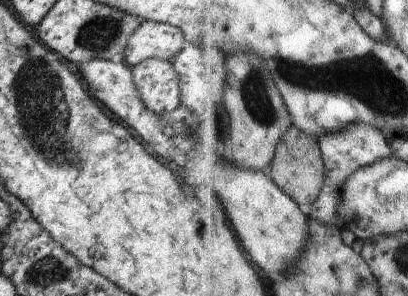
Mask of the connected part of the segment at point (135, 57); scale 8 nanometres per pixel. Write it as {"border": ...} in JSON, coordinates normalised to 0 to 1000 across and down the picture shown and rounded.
{"border":[[[346,68],[314,122],[301,172],[304,213],[331,223],[348,203],[387,196],[417,203],[456,145],[449,105],[412,74]]]}

